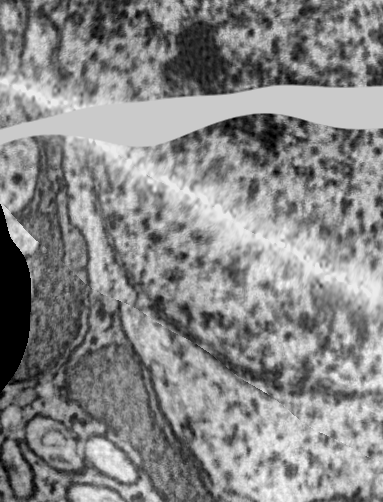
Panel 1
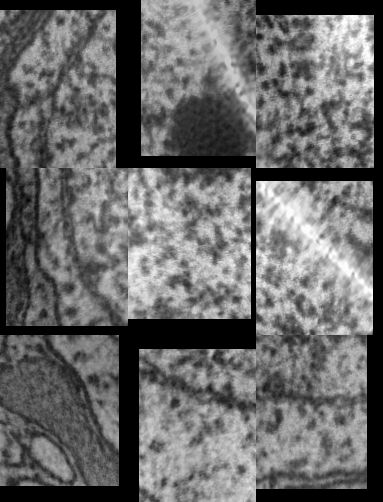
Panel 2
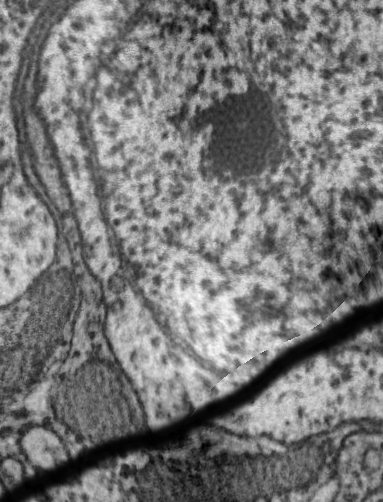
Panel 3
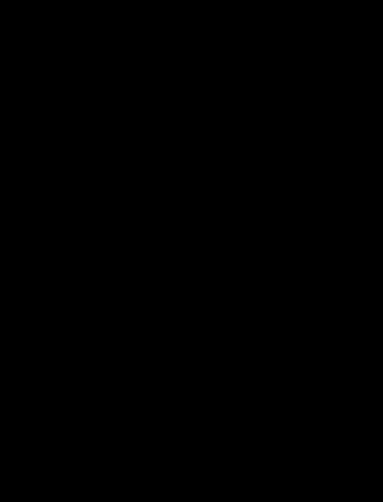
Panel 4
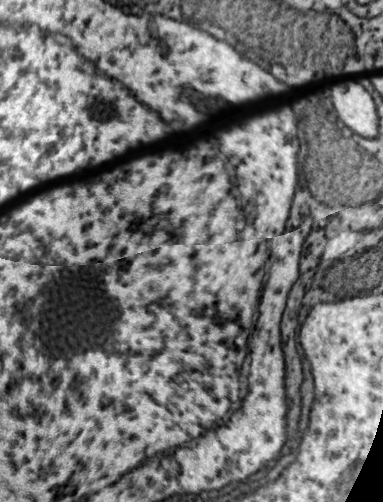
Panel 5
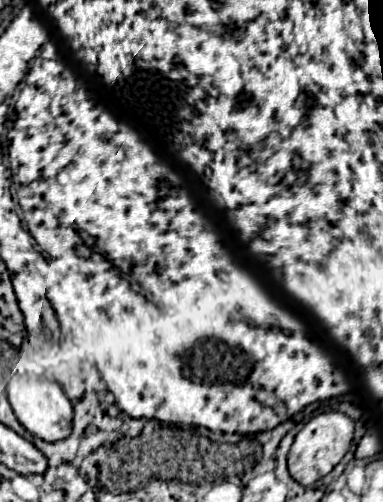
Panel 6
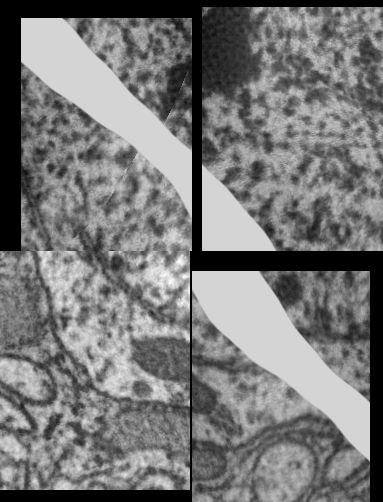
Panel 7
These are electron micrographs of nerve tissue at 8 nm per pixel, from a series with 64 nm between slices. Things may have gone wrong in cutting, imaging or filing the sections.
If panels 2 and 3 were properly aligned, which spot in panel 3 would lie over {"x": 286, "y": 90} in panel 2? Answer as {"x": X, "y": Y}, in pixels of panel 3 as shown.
{"x": 340, "y": 79}

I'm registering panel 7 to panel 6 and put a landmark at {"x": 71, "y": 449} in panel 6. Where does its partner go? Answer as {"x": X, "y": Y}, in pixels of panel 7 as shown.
{"x": 60, "y": 416}

